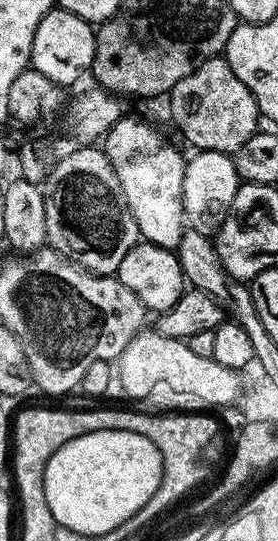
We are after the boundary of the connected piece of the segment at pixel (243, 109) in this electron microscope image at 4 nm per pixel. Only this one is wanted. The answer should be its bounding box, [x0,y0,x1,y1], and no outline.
[170,57,260,156]

